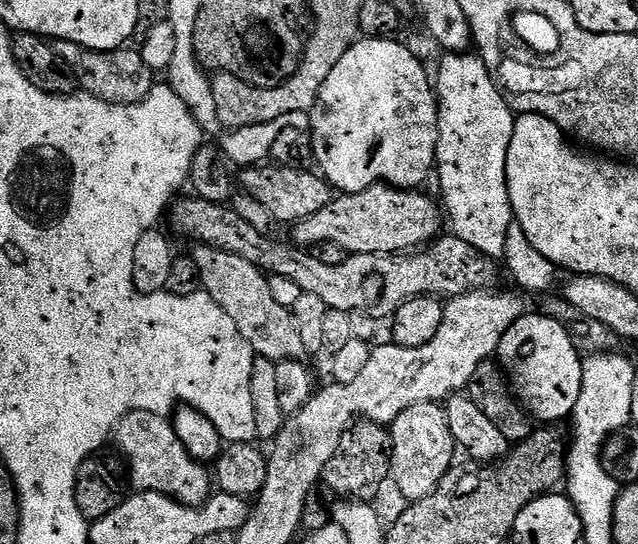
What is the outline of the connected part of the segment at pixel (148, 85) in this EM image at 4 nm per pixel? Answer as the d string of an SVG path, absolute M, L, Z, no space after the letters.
M54 42L54 51L76 77L78 86L96 99L108 104L137 104L144 102L155 85L155 72L150 69L138 50L129 47L115 51L93 51L74 42Z

